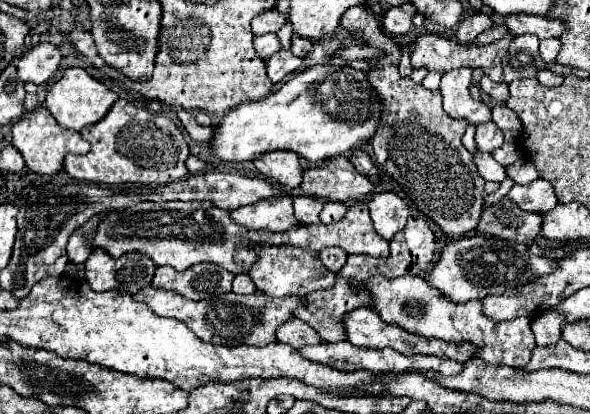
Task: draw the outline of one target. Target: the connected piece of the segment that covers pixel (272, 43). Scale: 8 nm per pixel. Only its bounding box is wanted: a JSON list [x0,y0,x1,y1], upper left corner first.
[253,34,281,60]

